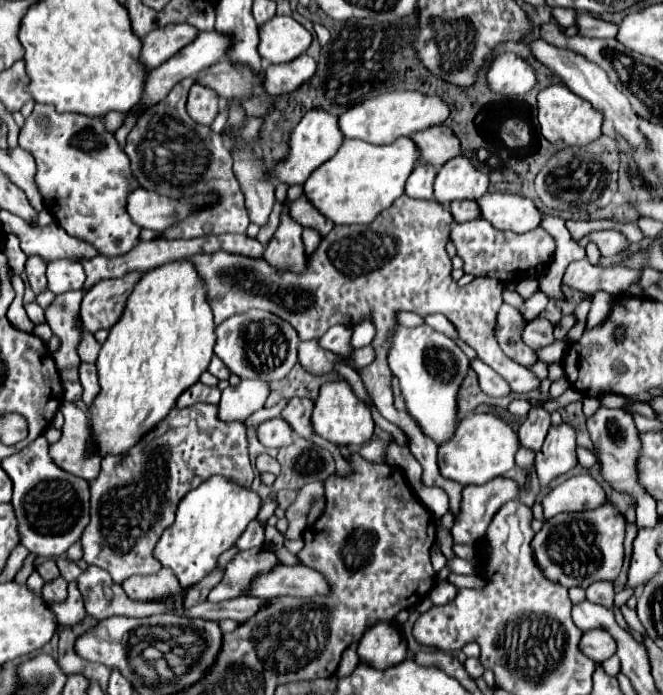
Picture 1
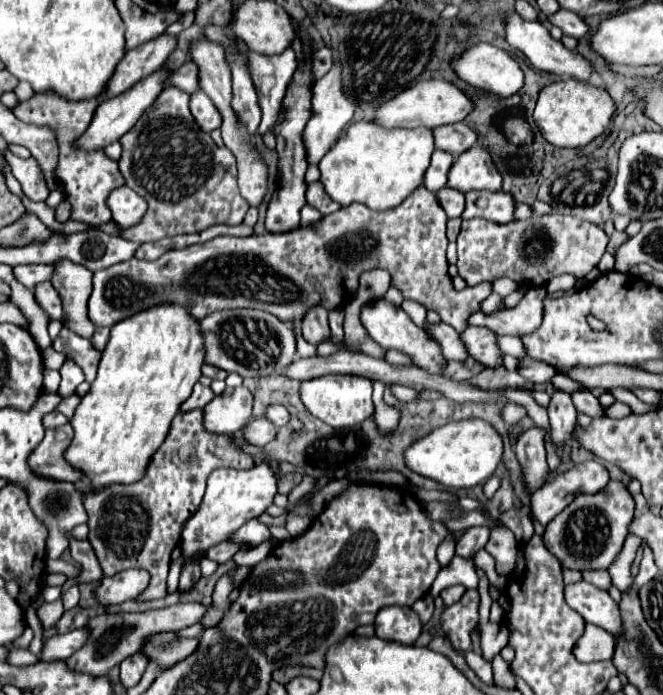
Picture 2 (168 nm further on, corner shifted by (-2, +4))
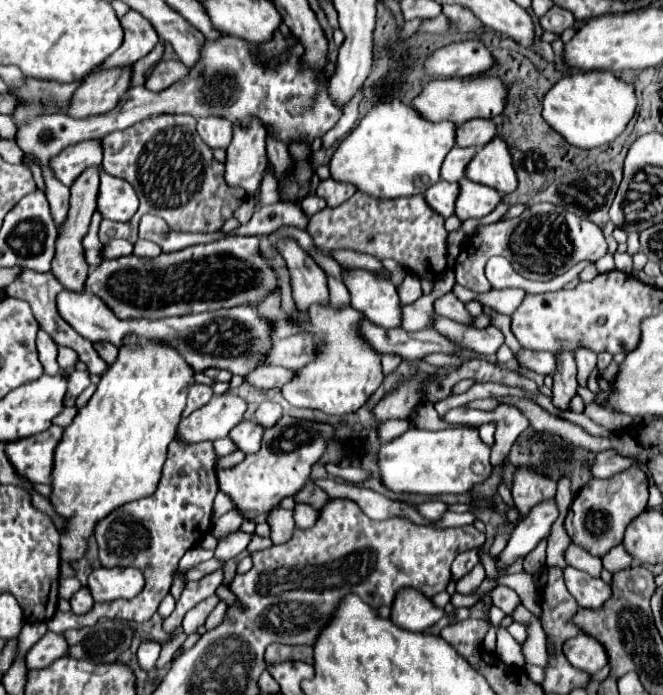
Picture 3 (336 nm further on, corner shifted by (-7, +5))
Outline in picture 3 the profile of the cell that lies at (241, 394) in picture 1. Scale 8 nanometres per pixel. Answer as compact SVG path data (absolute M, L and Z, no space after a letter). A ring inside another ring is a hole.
M224 394L220 398L212 398L210 404L198 408L188 418L180 420L178 436L186 442L202 442L202 440L218 440L226 438L230 430L242 422L248 404L234 394Z

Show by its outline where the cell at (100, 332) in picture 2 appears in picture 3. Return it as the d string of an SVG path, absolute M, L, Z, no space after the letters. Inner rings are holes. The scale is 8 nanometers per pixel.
M94 342L94 348L102 356L102 360L106 360L106 364L112 364L118 356L118 348L110 342Z

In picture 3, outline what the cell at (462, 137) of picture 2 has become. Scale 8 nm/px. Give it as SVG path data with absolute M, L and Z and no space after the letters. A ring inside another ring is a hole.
M468 120L456 126L456 144L482 148L494 138L494 134L496 134L496 126L492 120Z

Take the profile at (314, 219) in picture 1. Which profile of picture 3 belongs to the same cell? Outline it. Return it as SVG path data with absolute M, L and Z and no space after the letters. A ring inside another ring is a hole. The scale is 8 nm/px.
M332 178L322 180L322 182L318 184L318 188L316 188L316 196L324 198L326 204L332 206L332 208L344 204L354 192L356 192L356 188L354 188L352 184L342 184L342 182L336 182L336 180L332 180Z

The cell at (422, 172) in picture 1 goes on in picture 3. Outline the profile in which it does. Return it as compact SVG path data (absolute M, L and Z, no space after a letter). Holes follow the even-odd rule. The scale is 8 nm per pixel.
M454 146L444 164L442 164L442 170L440 170L440 176L442 180L446 182L460 182L464 178L464 170L466 170L466 164L472 160L472 156L476 154L476 148L460 148L460 146Z

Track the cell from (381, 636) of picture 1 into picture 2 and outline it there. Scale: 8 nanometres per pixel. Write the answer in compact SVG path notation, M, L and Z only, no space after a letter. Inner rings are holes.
M389 605L377 613L375 635L387 641L399 641L403 645L413 645L419 637L423 625L419 615L411 607Z

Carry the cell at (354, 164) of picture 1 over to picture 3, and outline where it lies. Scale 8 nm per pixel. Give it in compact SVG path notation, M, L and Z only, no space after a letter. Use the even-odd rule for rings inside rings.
M392 100L390 104L374 106L362 120L358 120L354 130L340 142L340 146L332 154L330 172L334 180L352 184L356 186L356 190L380 200L424 194L430 186L434 186L440 180L440 166L452 146L454 146L454 124L448 122L434 124L422 120L410 106Z

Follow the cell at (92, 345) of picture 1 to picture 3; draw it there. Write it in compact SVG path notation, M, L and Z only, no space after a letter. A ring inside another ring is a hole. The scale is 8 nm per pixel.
M86 168L82 176L70 186L70 210L66 216L66 222L58 230L58 240L56 240L56 256L52 260L52 272L56 280L70 292L82 292L84 290L84 280L88 276L88 262L84 256L82 248L82 238L88 232L92 212L96 210L96 198L98 198L98 168Z

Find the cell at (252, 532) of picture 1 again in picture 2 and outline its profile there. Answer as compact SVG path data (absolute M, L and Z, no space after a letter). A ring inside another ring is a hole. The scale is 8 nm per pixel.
M223 541L221 545L215 545L213 549L209 549L209 553L207 553L207 557L211 559L211 561L215 561L215 563L227 563L237 551L239 551L239 547L241 545L237 545L237 543L229 543L229 541Z

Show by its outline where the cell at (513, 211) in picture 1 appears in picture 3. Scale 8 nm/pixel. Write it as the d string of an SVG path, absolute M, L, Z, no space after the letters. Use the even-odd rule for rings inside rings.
M468 178L460 180L460 196L456 204L456 216L460 220L470 218L484 218L490 214L498 204L502 202L502 196L484 184L474 184Z

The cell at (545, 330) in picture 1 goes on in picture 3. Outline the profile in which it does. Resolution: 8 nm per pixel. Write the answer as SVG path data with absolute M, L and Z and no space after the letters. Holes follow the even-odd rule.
M448 292L444 296L440 296L436 302L434 302L434 310L444 316L444 318L450 318L458 324L464 324L464 326L472 326L474 324L474 316L470 316L470 312L466 312L466 306L462 300L456 298L454 292Z

